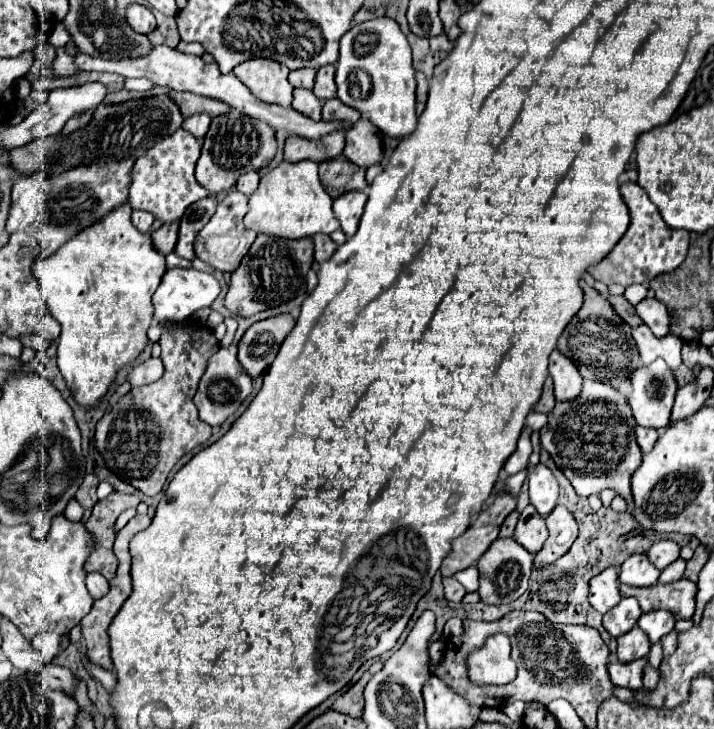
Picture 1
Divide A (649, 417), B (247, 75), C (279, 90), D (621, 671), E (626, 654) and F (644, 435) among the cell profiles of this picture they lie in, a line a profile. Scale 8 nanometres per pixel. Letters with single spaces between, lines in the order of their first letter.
A
B C
D
E
F

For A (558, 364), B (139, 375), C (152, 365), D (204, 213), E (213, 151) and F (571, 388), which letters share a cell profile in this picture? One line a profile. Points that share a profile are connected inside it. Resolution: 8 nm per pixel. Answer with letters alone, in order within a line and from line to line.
A F
B C
D
E

